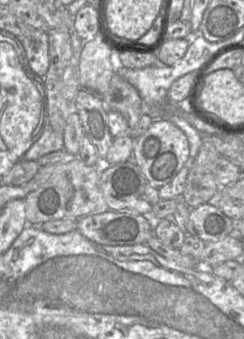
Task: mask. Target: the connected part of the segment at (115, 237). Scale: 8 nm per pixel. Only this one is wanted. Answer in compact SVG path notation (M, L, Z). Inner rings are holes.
M113 210L80 218L76 230L88 240L107 246L146 244L154 236L145 216Z

